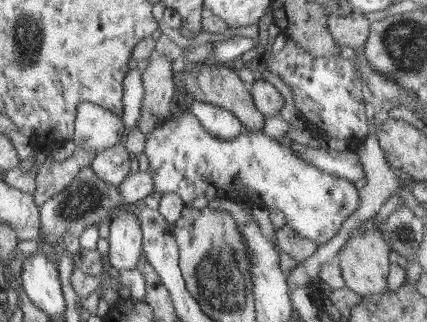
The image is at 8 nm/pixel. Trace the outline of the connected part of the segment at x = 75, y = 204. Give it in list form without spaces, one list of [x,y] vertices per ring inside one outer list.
[[[91,166],[84,167],[78,171],[75,179],[66,188],[53,195],[41,206],[41,234],[39,234],[39,238],[42,238],[41,236],[51,238],[60,236],[74,245],[87,226],[97,226],[104,218],[111,222],[116,210],[126,205],[136,207],[153,191],[154,181],[148,171],[130,174],[118,186],[110,186],[106,181],[96,177]]]

